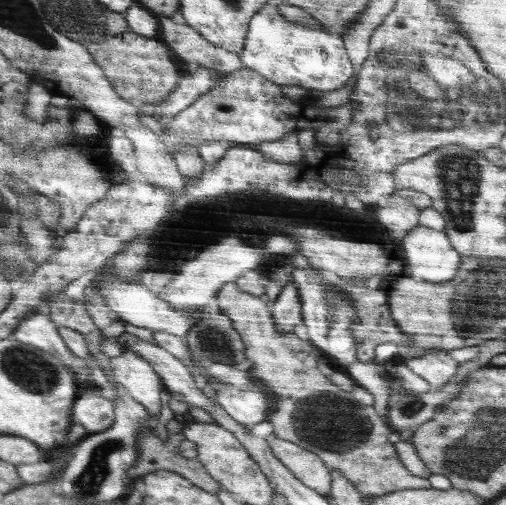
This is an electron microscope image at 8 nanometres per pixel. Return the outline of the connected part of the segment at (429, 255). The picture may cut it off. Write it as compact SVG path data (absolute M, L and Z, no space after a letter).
M419 224L402 237L401 245L405 254L405 272L414 280L442 284L451 281L459 273L463 256L452 246L451 239L443 230Z

